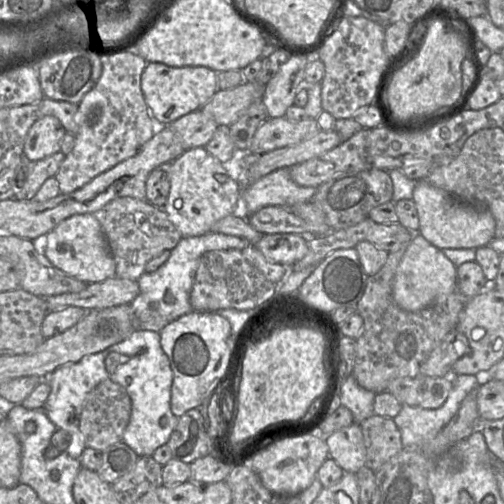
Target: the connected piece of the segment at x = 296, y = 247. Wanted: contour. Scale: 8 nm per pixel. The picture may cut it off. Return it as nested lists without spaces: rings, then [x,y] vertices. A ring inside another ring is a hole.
[[[297,234],[263,235],[257,243],[252,245],[267,260],[283,266],[292,266],[308,252],[307,241]]]

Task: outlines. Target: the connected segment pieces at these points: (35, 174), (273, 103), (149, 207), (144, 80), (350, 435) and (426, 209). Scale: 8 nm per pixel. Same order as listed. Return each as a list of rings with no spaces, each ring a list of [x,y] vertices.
[[[59,151],[45,159],[27,162],[24,184],[22,188],[17,189],[14,198],[18,200],[34,199],[44,182],[57,174],[64,159],[65,155]]]
[[[304,55],[290,56],[264,86],[262,102],[268,118],[284,117],[287,109],[294,105],[297,92],[304,88],[305,69],[309,60]]]
[[[117,198],[93,214],[100,222],[116,264],[116,277],[138,281],[146,264],[164,251],[171,251],[182,239],[181,234],[162,208],[147,200]]]
[[[148,62],[141,76],[141,90],[151,115],[162,124],[200,110],[219,90],[217,72],[202,66],[171,67]]]
[[[352,423],[350,426],[335,431],[325,438],[332,458],[346,473],[356,474],[366,465],[366,448],[361,426]]]
[[[426,180],[415,182],[412,200],[418,213],[418,233],[433,246],[441,250],[478,249],[487,246],[495,238],[495,219],[489,210],[460,203]]]

